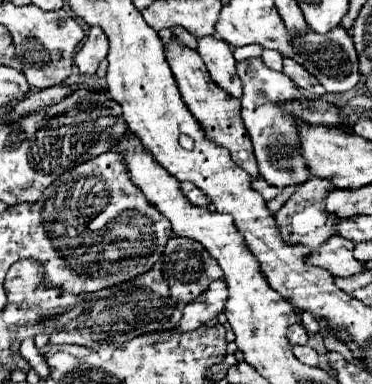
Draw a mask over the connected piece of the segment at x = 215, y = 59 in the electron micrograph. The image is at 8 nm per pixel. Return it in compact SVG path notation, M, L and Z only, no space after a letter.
M203 37L203 39L199 39L197 53L201 55L211 79L221 89L225 89L233 97L243 95L243 83L235 69L237 61L225 41L215 39L215 37Z

